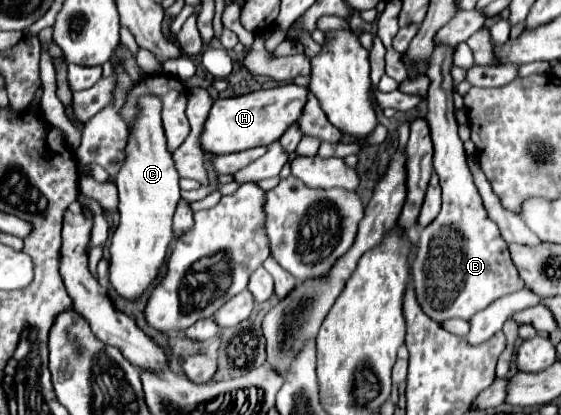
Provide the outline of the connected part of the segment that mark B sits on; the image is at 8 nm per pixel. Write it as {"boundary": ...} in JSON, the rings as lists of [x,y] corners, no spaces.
{"boundary":[[[437,47],[431,55],[431,67],[427,71],[431,87],[427,95],[429,105],[425,119],[429,119],[433,135],[433,171],[441,179],[443,207],[441,213],[421,229],[415,259],[411,261],[417,301],[421,309],[437,323],[443,323],[449,317],[469,319],[495,299],[523,289],[523,281],[511,261],[509,245],[503,241],[499,227],[487,217],[481,195],[477,193],[471,171],[467,167],[467,155],[463,141],[457,135],[457,121],[453,115],[451,67],[453,49]]]}

